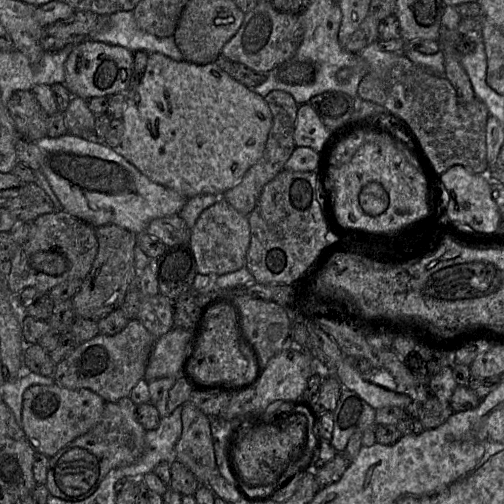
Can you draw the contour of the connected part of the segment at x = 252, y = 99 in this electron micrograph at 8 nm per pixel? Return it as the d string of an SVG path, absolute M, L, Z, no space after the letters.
M150 53L139 84L126 93L122 115L123 135L117 149L151 181L173 189L189 199L200 194L222 196L242 180L245 172L262 157L272 114L264 97L237 82L215 62L197 65Z

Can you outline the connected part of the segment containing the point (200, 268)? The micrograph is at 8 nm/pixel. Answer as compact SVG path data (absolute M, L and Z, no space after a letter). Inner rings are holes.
M222 197L206 208L191 229L190 247L195 258L197 273L223 275L245 266L250 244L248 217L239 213Z

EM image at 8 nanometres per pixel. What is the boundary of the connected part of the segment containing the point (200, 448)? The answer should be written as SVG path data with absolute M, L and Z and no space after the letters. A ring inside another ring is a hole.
M190 402L182 406L182 433L175 445L175 459L185 465L201 485L220 474L211 433L211 418Z

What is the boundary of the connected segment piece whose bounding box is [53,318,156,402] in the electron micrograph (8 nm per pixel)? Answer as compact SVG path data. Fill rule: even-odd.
M137 318L129 320L126 327L113 336L99 334L79 344L64 360L56 364L54 382L68 389L89 389L105 402L116 402L129 397L134 386L144 379L155 341Z

